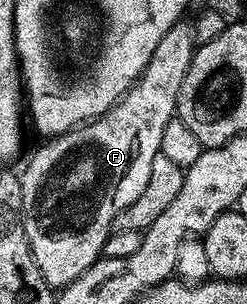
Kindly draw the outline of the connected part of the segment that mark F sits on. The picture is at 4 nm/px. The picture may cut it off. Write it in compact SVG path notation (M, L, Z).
M186 20L175 22L168 32L164 32L164 40L160 40L160 44L156 44L156 48L152 52L152 56L148 60L148 64L144 68L142 75L134 81L134 85L130 87L130 91L124 94L119 102L110 107L109 112L101 114L98 118L93 118L91 122L83 122L82 125L75 126L73 130L69 130L63 134L55 134L53 138L45 139L41 143L43 146L27 160L26 171L21 171L20 174L22 180L22 219L24 220L24 232L28 236L28 244L32 248L32 256L36 260L36 264L40 268L44 280L51 288L61 288L72 284L72 280L76 280L76 276L80 276L92 263L103 257L103 248L107 238L112 233L116 216L120 212L124 212L124 208L128 208L128 204L132 204L132 200L136 200L136 196L140 196L140 192L144 192L144 187L148 184L148 172L152 172L152 160L156 160L156 156L160 153L160 140L164 140L164 128L168 128L168 124L176 116L178 97L180 96L180 84L184 82L184 76L188 72L188 64L192 60L195 49L195 27L189 21L186 23Z

